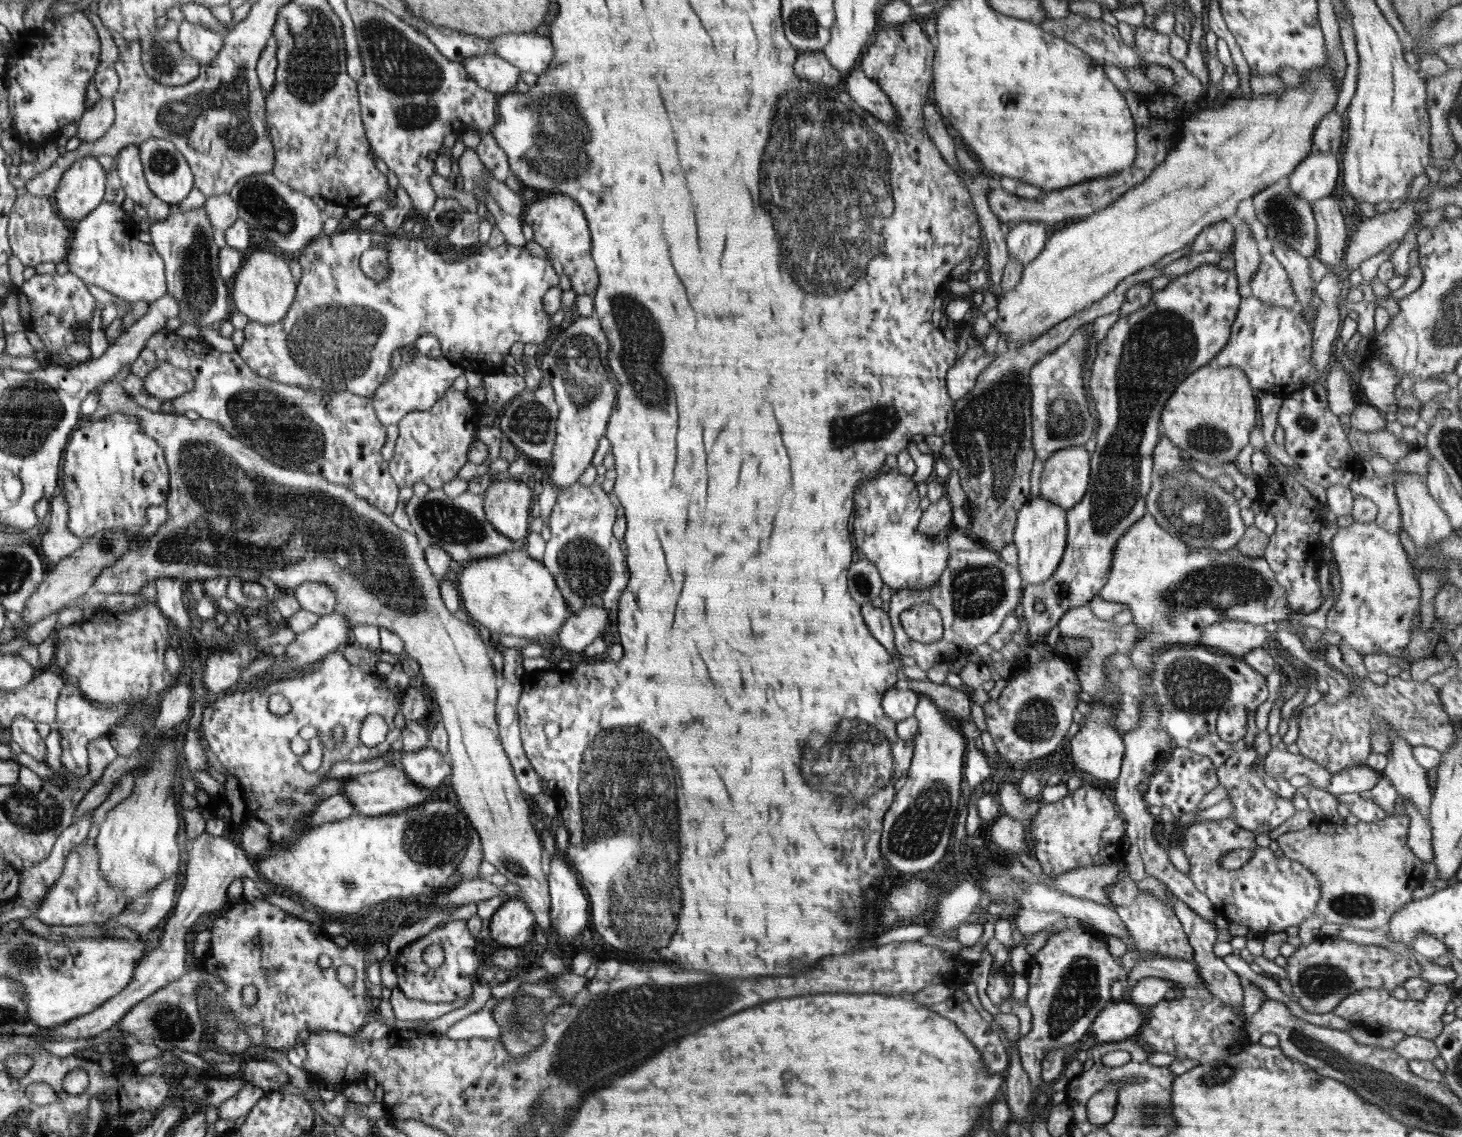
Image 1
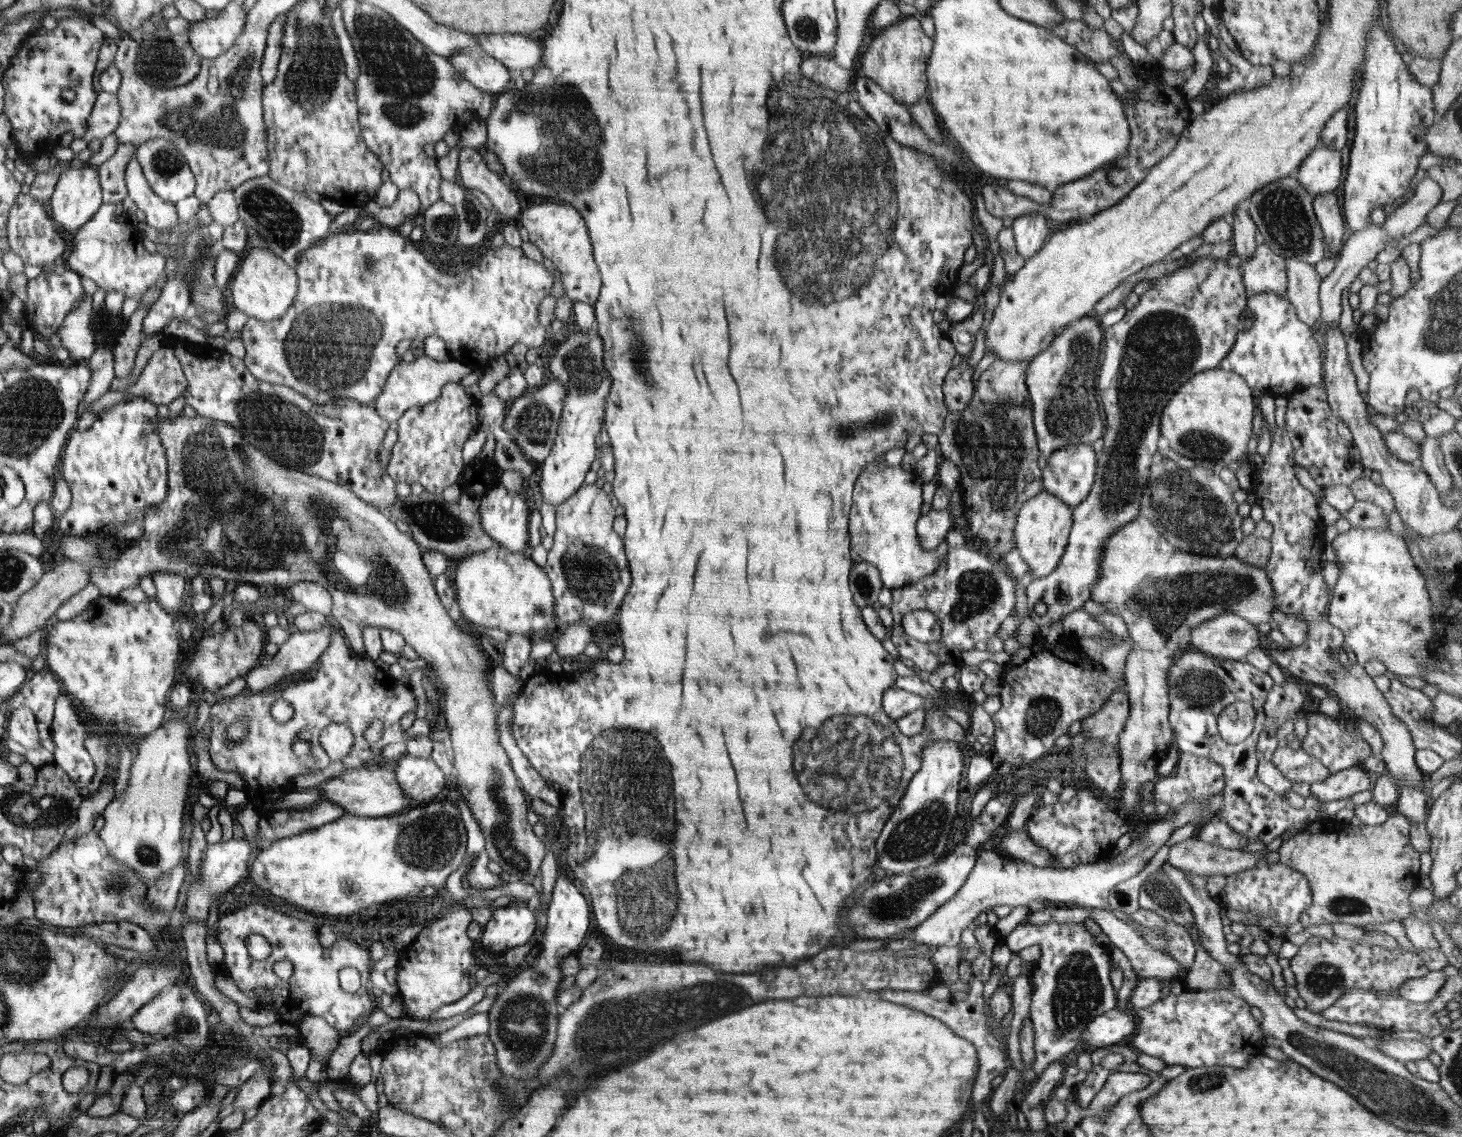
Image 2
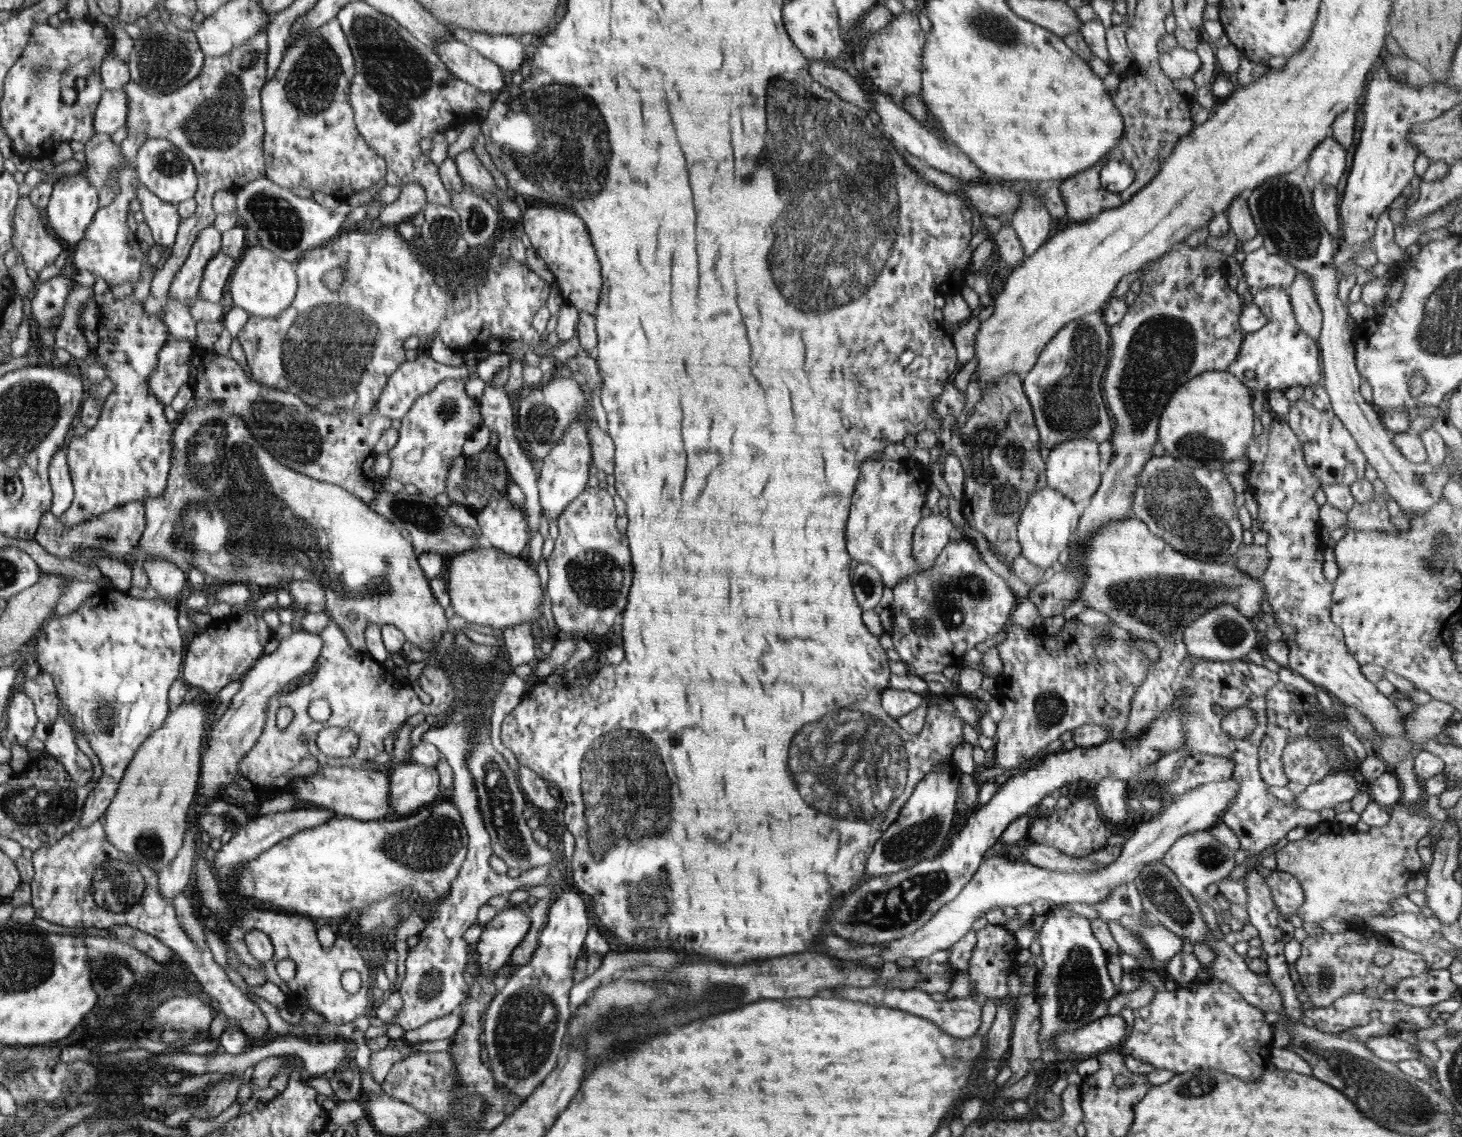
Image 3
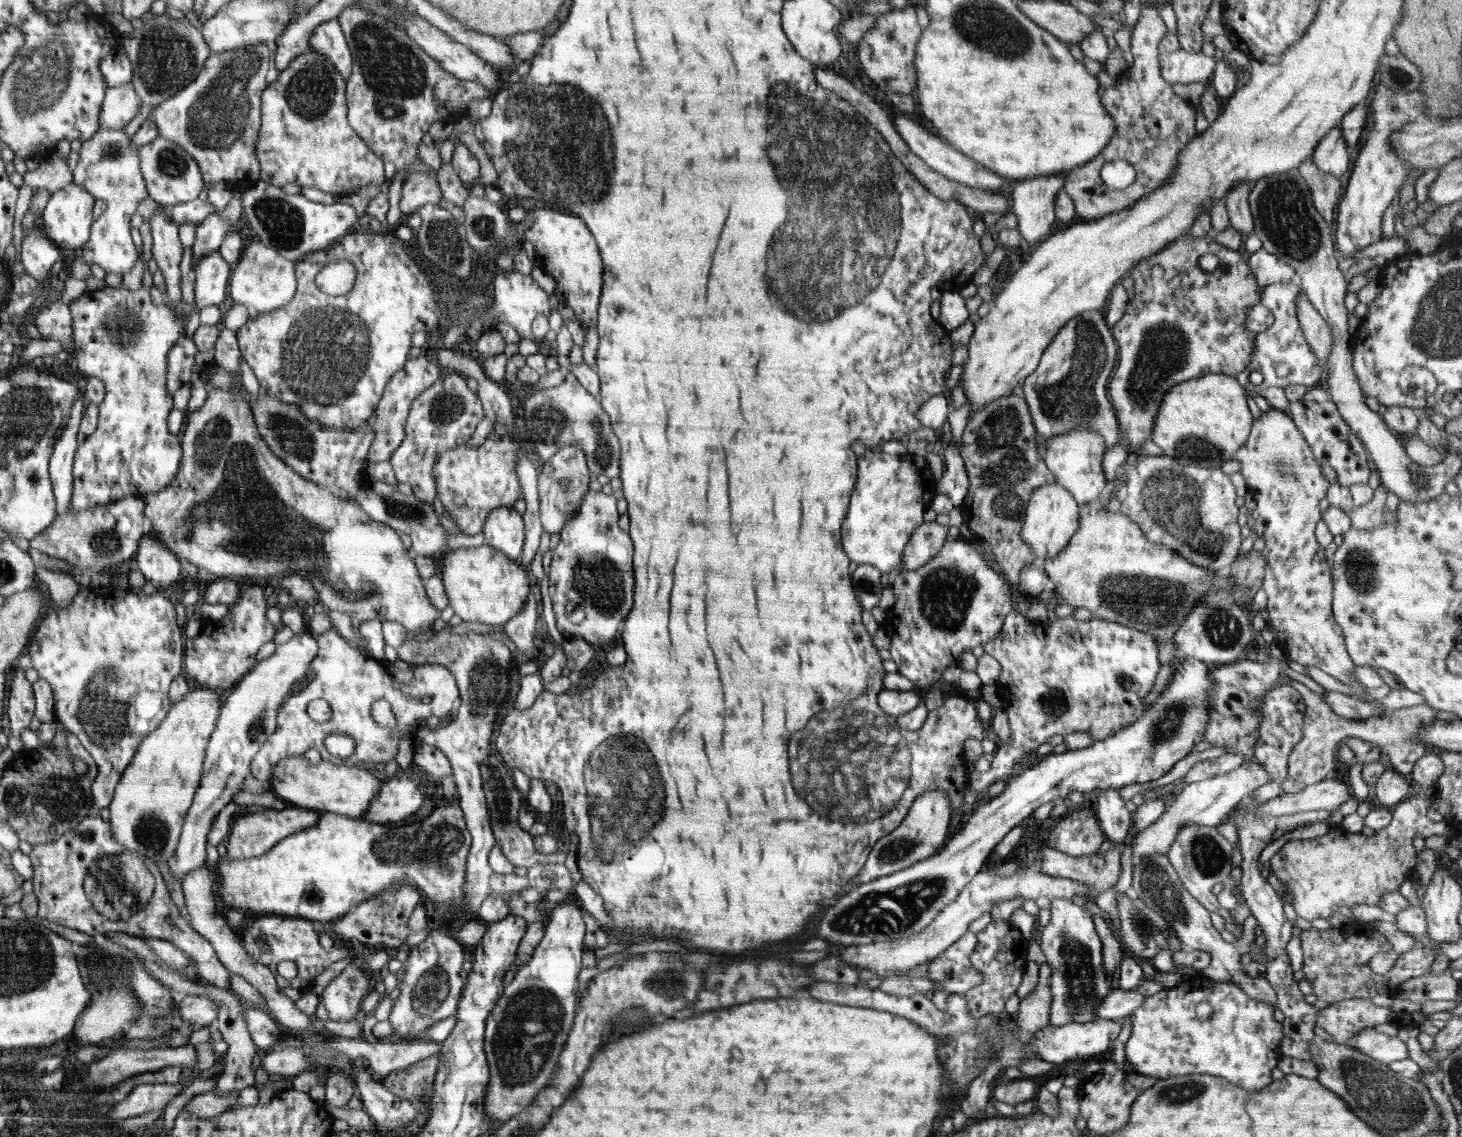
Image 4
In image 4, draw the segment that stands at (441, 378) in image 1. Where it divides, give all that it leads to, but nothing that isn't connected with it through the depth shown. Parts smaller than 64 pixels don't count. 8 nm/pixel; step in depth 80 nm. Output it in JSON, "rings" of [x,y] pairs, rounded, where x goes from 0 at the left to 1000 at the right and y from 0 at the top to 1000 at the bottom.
{"rings":[[[289,310],[285,315],[279,316],[278,322],[275,326],[272,326],[267,331],[265,342],[262,346],[262,349],[256,362],[258,369],[256,371],[256,387],[255,387],[254,394],[252,394],[252,400],[251,401],[252,411],[257,406],[267,405],[268,398],[274,392],[275,387],[276,387],[276,372],[278,367],[280,365],[282,354],[290,343],[296,339],[301,332],[303,332],[302,325],[300,325],[298,319],[293,320],[293,317]]]}

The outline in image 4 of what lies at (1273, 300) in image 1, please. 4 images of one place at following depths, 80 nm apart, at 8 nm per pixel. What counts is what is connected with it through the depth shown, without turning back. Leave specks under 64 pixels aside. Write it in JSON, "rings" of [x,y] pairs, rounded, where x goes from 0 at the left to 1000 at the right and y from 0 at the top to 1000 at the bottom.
{"rings":[[[864,218],[858,222],[854,227],[854,233],[856,242],[859,244],[859,249],[862,254],[872,249],[881,250],[886,245],[886,239],[880,230],[876,227],[865,222]]]}

